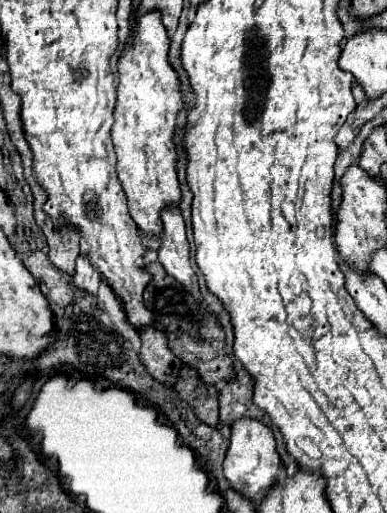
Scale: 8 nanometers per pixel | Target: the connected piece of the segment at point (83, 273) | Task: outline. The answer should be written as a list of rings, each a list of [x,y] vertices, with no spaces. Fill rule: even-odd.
[[[78,255],[72,281],[74,281],[76,287],[86,289],[86,291],[90,291],[90,293],[96,293],[96,291],[98,291],[100,273],[98,273],[98,269],[88,261],[88,255]]]

